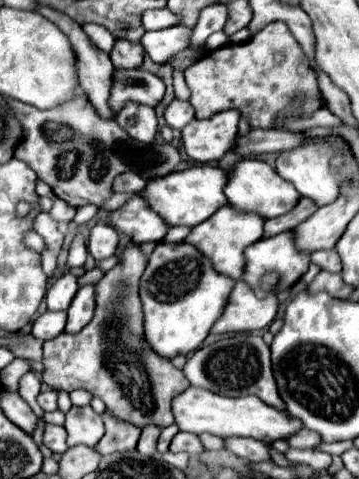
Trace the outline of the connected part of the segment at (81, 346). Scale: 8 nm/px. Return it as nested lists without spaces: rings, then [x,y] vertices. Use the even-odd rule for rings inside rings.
[[[128,242],[120,254],[118,264],[112,270],[108,270],[102,276],[102,280],[96,284],[96,312],[94,312],[92,322],[84,326],[78,334],[62,332],[54,340],[44,342],[42,380],[54,390],[66,390],[66,392],[72,392],[78,388],[88,390],[94,396],[102,398],[106,402],[106,408],[114,416],[126,422],[132,422],[140,428],[144,428],[146,424],[156,424],[164,428],[174,422],[172,400],[178,394],[182,394],[190,386],[190,382],[186,380],[182,370],[178,370],[170,360],[158,356],[144,340],[144,314],[142,314],[138,288],[140,288],[140,278],[146,264],[148,264],[148,258],[142,254],[140,244]]]

